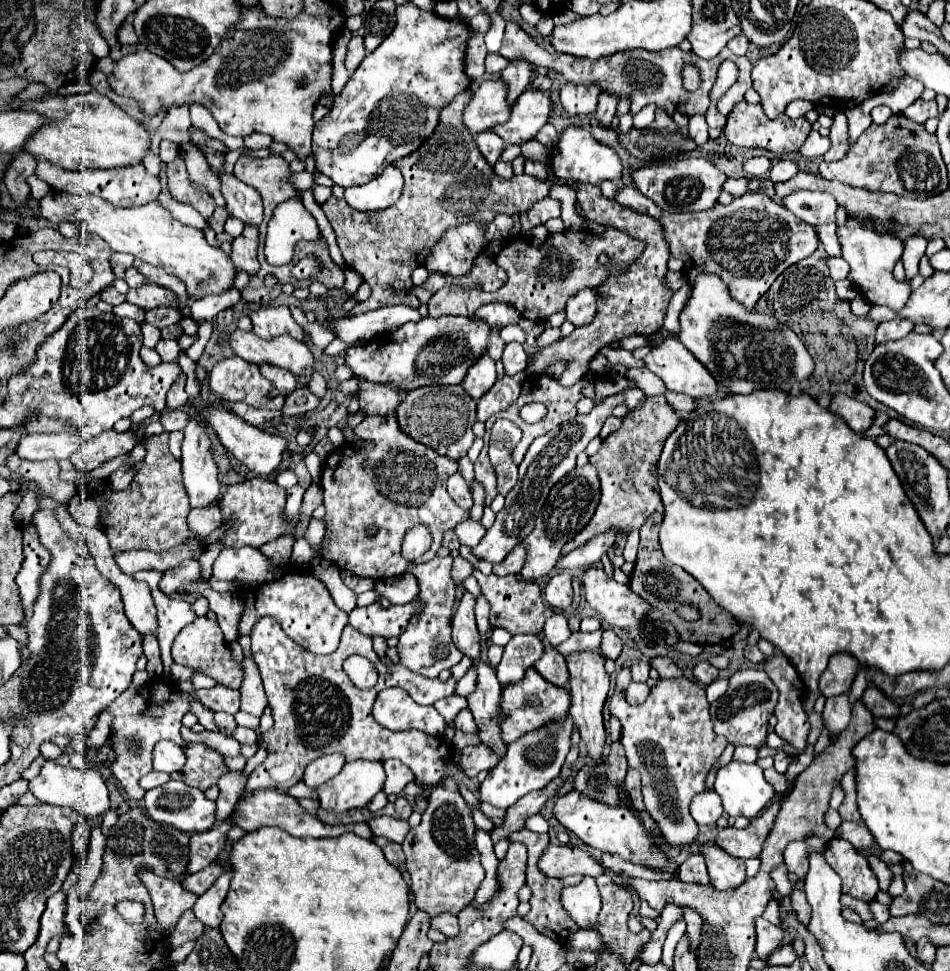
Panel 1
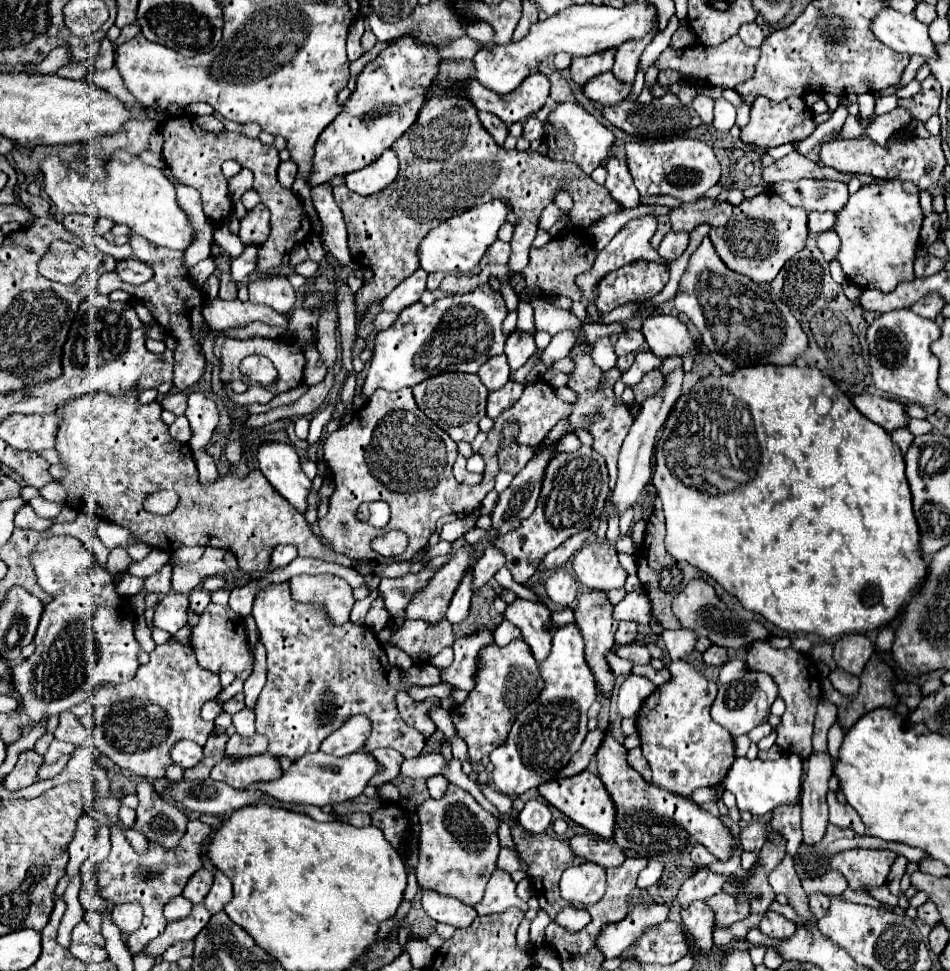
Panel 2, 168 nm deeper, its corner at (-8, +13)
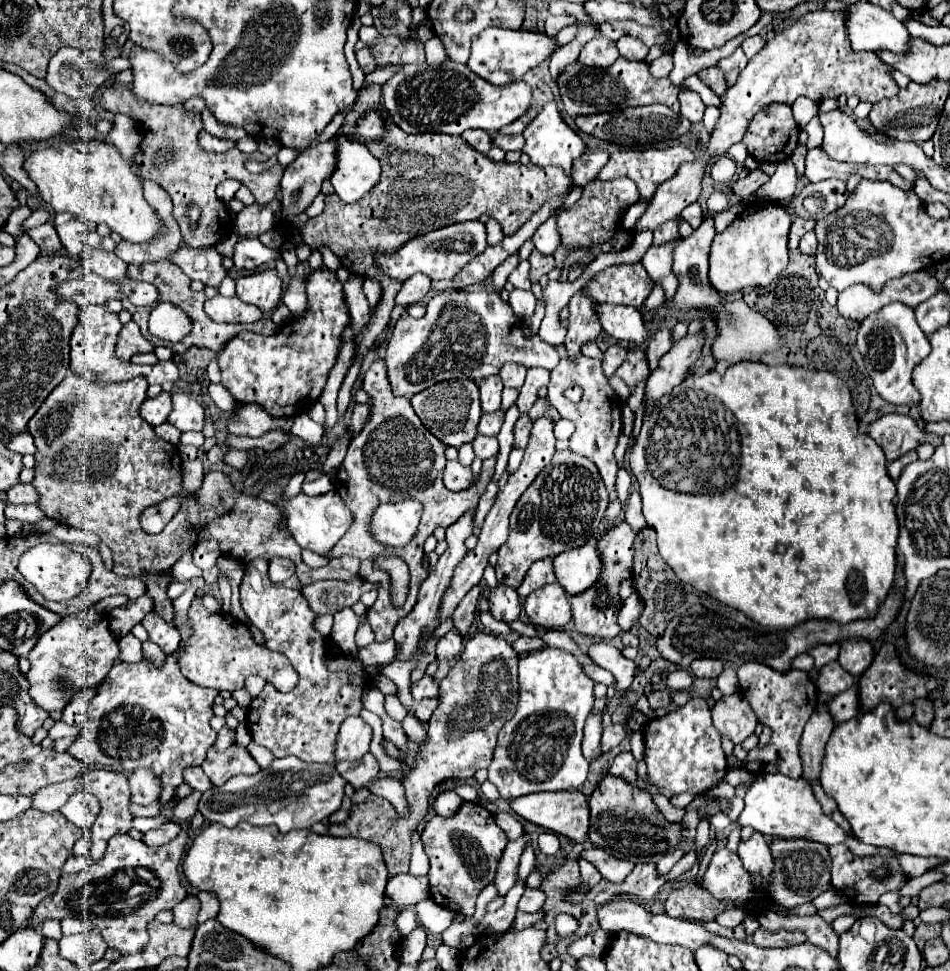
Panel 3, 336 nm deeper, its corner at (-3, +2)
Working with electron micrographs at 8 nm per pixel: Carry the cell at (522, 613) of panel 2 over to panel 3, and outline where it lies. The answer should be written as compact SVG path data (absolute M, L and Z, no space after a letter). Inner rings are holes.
M495 585L489 589L487 597L489 597L489 609L495 615L495 619L505 621L505 623L519 619L521 607L519 607L517 591L513 587Z

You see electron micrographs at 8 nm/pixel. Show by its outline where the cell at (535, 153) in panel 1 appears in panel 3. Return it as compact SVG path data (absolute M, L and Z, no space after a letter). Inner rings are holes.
M493 133L491 143L497 145L503 151L521 151L525 139L523 135L503 135L503 133Z

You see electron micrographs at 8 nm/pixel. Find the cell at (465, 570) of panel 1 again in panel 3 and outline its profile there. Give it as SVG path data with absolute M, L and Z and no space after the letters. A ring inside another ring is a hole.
M451 629L437 643L437 659L453 659L455 655L461 653L461 649L463 649L463 639L455 629Z

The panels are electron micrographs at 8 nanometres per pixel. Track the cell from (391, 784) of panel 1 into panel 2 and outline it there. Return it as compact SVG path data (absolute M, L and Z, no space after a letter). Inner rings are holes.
M380 748L380 750L370 752L370 754L384 766L384 772L380 772L380 776L376 774L370 780L372 786L384 786L386 782L392 782L400 774L400 766L404 762L404 756L400 756L400 752L396 752L392 748Z

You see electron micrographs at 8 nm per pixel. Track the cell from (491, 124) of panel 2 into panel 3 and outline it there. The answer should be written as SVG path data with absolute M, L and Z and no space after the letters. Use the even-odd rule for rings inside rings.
M481 129L463 131L461 139L463 139L467 145L471 145L475 151L479 151L479 153L487 153L487 151L491 149L491 137L489 137L489 133L485 133L485 131L481 131Z

